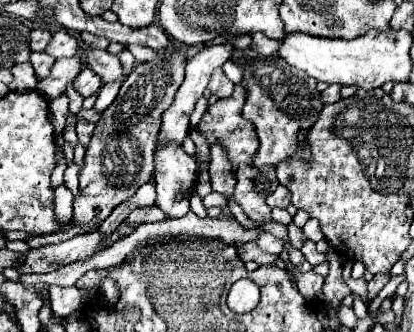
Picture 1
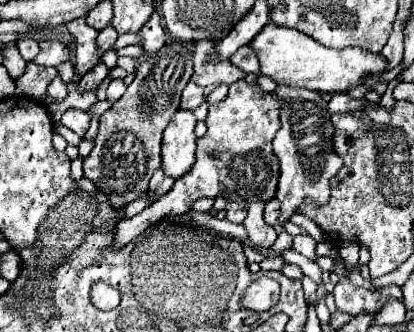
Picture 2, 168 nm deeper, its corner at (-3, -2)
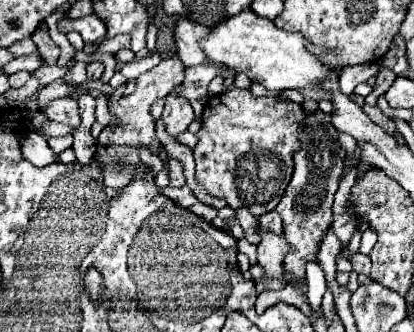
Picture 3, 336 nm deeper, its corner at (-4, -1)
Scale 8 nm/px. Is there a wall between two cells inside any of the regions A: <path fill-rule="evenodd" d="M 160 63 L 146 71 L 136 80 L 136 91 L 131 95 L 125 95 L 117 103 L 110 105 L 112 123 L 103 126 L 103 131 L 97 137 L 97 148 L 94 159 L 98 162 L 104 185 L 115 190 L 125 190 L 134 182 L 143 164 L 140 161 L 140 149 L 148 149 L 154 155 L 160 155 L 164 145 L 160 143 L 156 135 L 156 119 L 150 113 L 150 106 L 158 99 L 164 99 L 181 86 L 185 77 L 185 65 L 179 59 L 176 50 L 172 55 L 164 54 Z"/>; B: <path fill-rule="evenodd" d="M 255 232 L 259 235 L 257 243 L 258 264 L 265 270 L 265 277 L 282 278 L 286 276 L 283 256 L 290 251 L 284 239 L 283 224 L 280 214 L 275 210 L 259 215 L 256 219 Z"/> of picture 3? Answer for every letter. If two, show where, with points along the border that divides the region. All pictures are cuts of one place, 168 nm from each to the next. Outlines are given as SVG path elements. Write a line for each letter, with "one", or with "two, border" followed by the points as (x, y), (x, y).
A: one
B: two, border (257, 223), (266, 229), (280, 234)

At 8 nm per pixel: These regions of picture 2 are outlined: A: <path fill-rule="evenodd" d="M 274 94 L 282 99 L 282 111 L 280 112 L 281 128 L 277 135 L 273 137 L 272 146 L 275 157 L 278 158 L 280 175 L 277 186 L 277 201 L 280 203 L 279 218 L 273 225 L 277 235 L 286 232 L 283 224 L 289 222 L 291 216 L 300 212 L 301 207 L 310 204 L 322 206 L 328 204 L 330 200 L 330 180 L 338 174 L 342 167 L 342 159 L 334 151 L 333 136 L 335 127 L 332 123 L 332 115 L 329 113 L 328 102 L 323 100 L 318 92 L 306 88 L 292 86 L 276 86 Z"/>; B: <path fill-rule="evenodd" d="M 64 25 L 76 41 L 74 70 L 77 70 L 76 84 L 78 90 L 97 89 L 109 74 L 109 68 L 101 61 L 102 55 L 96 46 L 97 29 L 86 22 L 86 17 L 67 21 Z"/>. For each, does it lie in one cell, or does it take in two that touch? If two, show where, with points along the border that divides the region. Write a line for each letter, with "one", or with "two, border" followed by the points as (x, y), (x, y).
A: one
B: two, border (101, 62), (98, 62), (90, 70), (77, 78)

